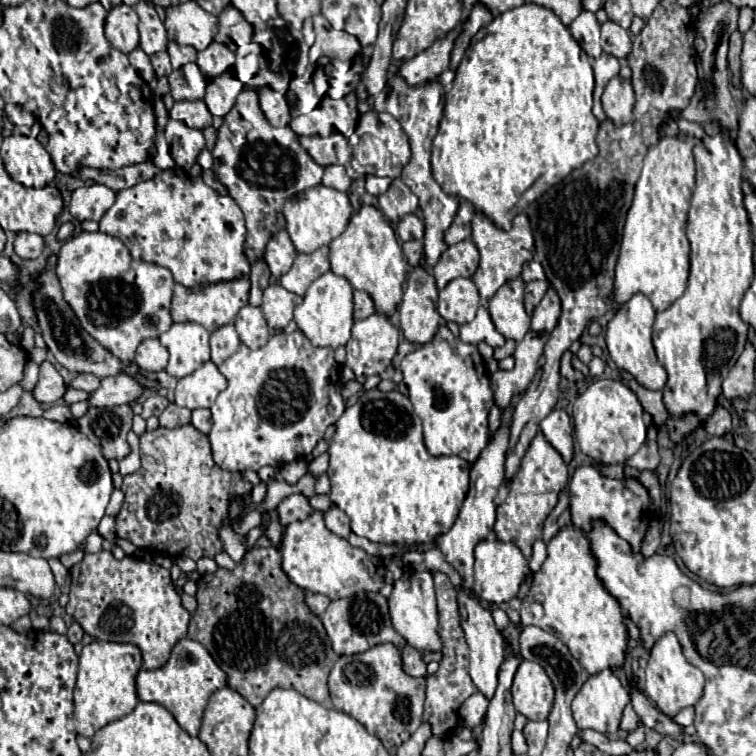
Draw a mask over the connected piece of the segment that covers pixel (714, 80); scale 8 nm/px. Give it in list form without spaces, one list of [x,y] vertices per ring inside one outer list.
[[[722,1],[714,7],[710,7],[706,17],[698,23],[698,31],[702,33],[702,37],[706,41],[706,49],[696,59],[698,85],[696,85],[696,93],[690,99],[688,107],[678,111],[678,117],[702,123],[710,135],[714,135],[718,131],[718,127],[726,127],[732,133],[732,137],[736,137],[736,131],[738,131],[738,109],[736,109],[736,103],[730,95],[730,81],[728,81],[728,71],[726,71],[728,69],[728,63],[726,63],[728,37],[736,29],[738,11],[740,9],[732,7],[732,3]]]

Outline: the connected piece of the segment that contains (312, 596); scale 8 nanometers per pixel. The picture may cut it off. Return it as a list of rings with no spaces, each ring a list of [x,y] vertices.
[[[306,593],[306,599],[304,603],[308,605],[308,609],[314,613],[314,615],[322,615],[330,603],[330,599],[326,595],[318,595],[318,593]]]

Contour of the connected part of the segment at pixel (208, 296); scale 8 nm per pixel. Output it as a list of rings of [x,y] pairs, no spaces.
[[[248,277],[210,283],[210,289],[190,289],[190,287],[176,283],[174,297],[172,297],[172,321],[174,323],[184,323],[184,321],[200,323],[208,331],[216,331],[224,325],[232,325],[236,319],[236,313],[248,303],[248,291],[250,291]]]

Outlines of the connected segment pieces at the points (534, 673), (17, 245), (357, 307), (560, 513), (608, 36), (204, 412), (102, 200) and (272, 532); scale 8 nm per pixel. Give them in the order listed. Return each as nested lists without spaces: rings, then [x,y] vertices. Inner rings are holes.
[[[522,661],[512,683],[512,699],[526,719],[542,721],[552,711],[554,687],[546,671],[534,661]]]
[[[18,233],[14,239],[14,251],[18,257],[36,259],[44,249],[44,241],[40,235],[34,233]]]
[[[354,291],[354,319],[364,319],[368,315],[374,315],[376,309],[374,309],[374,303],[372,299],[368,297],[368,293],[364,291]]]
[[[562,491],[558,505],[552,509],[548,519],[544,521],[544,543],[548,543],[562,527],[566,527],[570,521],[570,505],[568,505],[568,493]]]
[[[606,21],[602,23],[602,41],[600,41],[602,49],[618,59],[624,59],[630,49],[632,49],[632,37],[628,31],[624,31],[620,25],[616,25],[614,21]]]
[[[194,409],[194,411],[192,411],[192,425],[194,425],[198,431],[208,433],[210,427],[212,427],[210,409]]]
[[[94,183],[90,187],[80,187],[72,193],[70,201],[70,213],[78,221],[100,221],[102,215],[114,205],[116,193],[100,183]]]
[[[276,509],[268,511],[268,519],[270,519],[270,525],[264,529],[264,537],[268,537],[274,545],[280,545],[282,543],[282,535],[284,535],[284,527],[280,525]]]

